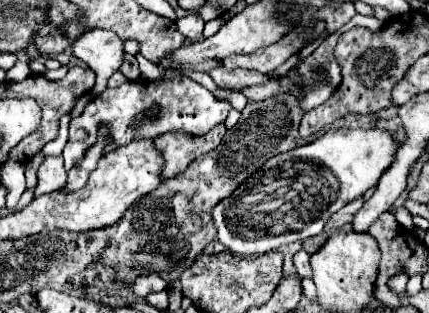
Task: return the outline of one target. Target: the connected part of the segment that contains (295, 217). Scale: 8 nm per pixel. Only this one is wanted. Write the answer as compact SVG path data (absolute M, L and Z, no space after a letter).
M337 128L325 132L311 144L299 146L285 154L277 154L269 158L255 174L251 174L237 190L213 206L211 220L217 228L217 240L233 254L249 256L265 254L269 250L277 250L291 242L301 242L309 236L317 236L323 232L323 226L331 218L333 212L341 210L347 202L355 200L357 196L365 194L371 186L377 184L381 172L389 166L393 158L393 150L397 150L399 142L385 130L371 128L371 130L347 130Z

